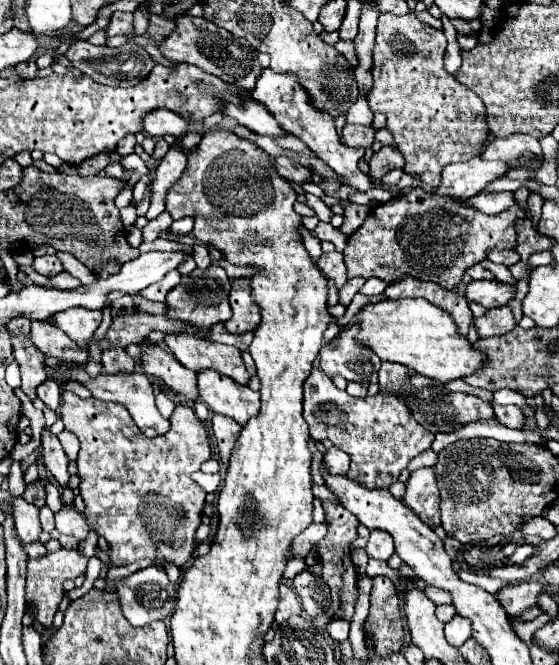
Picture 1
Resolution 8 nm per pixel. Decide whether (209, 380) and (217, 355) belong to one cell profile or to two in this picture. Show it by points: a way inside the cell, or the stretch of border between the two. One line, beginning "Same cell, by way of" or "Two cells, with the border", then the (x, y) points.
Two cells, with the border (198, 373), (205, 370), (215, 370), (215, 372), (235, 380), (241, 386), (248, 386)

